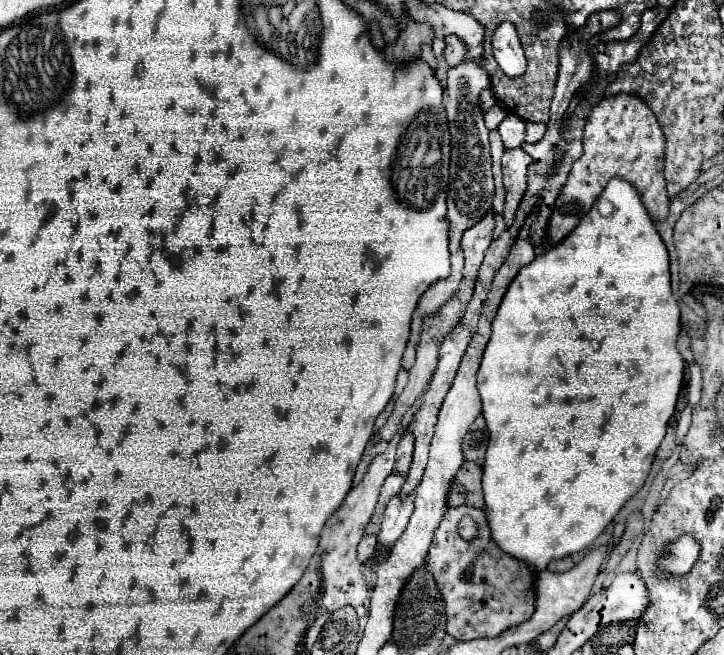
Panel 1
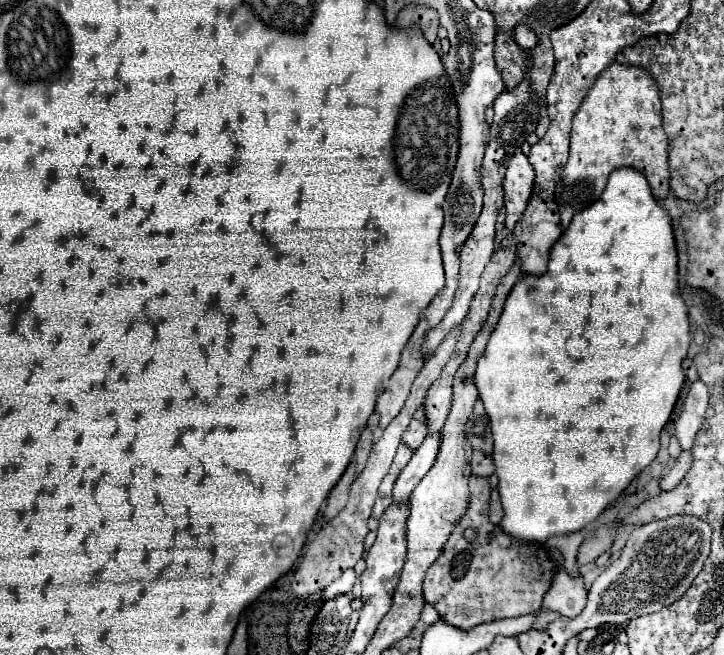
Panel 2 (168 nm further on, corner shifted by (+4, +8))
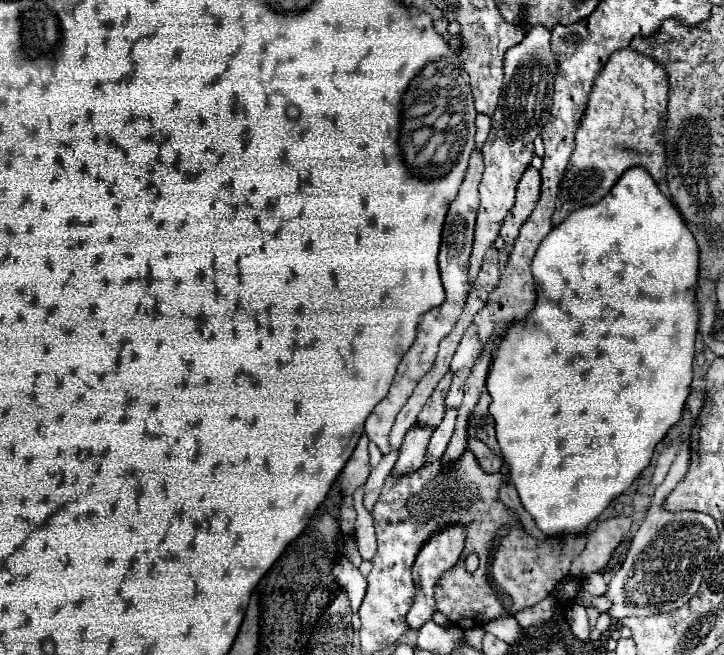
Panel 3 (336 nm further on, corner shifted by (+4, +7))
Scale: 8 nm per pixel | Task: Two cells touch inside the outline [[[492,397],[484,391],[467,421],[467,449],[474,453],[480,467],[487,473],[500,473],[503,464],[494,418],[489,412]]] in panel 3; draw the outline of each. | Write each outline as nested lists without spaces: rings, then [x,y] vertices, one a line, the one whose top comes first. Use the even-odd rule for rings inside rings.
[[[484,391],[479,398],[474,410],[469,414],[467,421],[467,437],[478,438],[487,444],[493,454],[501,455],[495,431],[494,418],[489,412],[492,397]]]
[[[467,437],[467,449],[474,453],[480,467],[487,473],[500,473],[503,464],[503,457],[501,455],[493,454],[490,447],[478,438]]]

